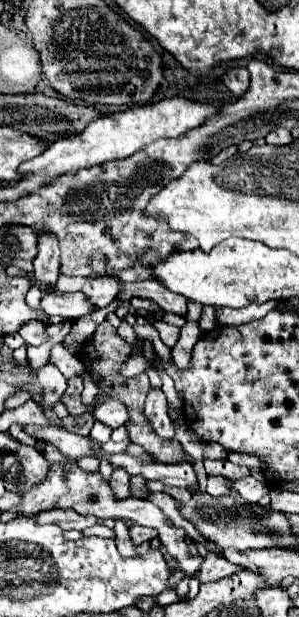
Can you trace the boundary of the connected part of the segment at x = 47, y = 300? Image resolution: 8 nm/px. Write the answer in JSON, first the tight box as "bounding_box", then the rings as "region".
{"bounding_box":[42,293,98,317],"region":[[[64,293],[64,295],[44,295],[42,307],[49,316],[59,315],[62,317],[86,317],[94,313],[98,307],[90,303],[90,299],[84,293]]]}

